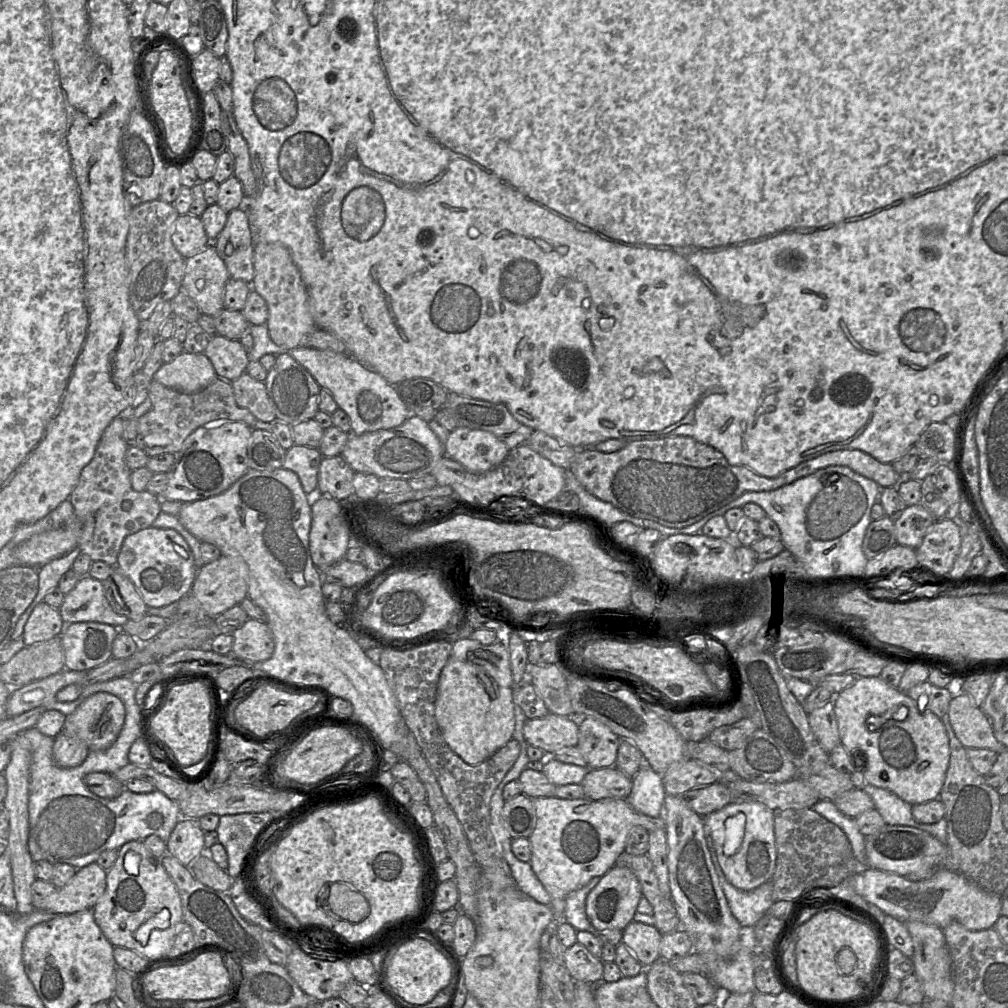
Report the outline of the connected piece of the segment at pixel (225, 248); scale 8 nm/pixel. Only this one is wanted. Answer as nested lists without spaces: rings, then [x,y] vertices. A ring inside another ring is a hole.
[[[240,207],[229,212],[223,230],[211,242],[224,261],[230,279],[251,285],[254,278],[254,234],[245,209]]]

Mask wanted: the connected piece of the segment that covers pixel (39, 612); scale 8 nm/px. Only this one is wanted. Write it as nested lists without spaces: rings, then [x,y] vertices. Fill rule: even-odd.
[[[41,601],[33,609],[25,626],[22,639],[25,646],[59,637],[65,623],[58,609]]]

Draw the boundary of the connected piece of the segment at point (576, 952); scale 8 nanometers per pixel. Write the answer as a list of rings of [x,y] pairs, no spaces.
[[[578,942],[565,950],[564,966],[575,981],[589,984],[603,981],[604,962]]]

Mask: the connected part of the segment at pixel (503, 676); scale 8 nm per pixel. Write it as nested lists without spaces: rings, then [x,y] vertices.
[[[463,638],[453,643],[437,684],[435,718],[445,742],[469,765],[484,762],[513,738],[513,680],[505,641],[483,645]]]

